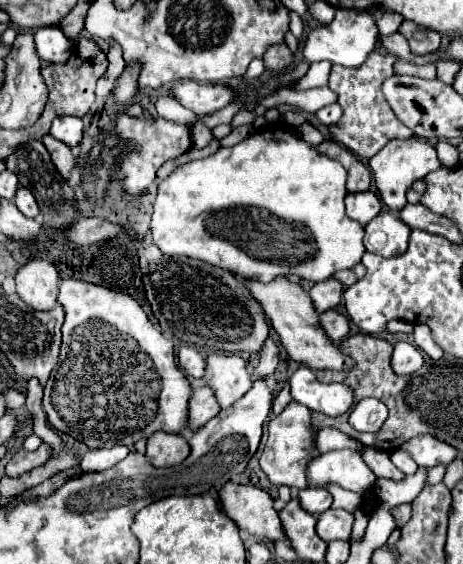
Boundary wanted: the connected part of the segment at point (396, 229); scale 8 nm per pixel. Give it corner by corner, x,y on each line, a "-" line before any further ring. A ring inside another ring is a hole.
380,212
364,226
364,232
364,246
372,254
392,258
406,252
408,248
410,228
402,224
394,212

